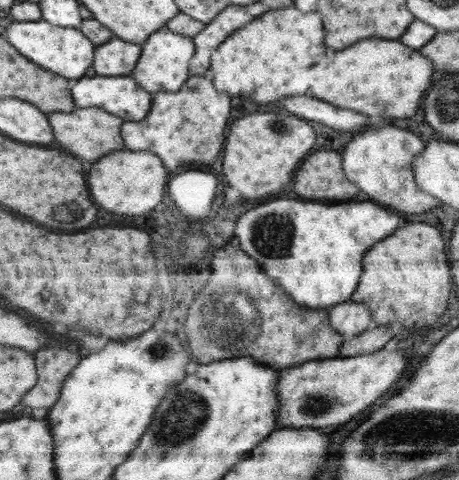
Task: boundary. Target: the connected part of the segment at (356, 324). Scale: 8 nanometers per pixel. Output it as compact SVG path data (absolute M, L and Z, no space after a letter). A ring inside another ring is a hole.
M353 301L328 308L330 327L345 338L353 338L371 327L371 313L361 303Z

